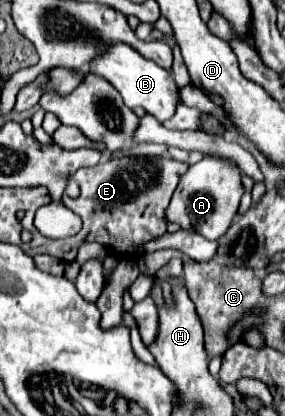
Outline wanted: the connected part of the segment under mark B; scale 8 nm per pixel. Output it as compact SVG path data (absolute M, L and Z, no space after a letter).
M127 44L111 46L111 50L99 58L95 58L89 64L89 68L91 68L91 72L107 78L119 90L125 106L129 106L129 108L141 106L147 114L155 116L159 122L165 122L175 114L177 104L179 104L179 88L177 88L175 80L171 78L171 72L157 66L155 62L143 58L131 46L127 46Z

